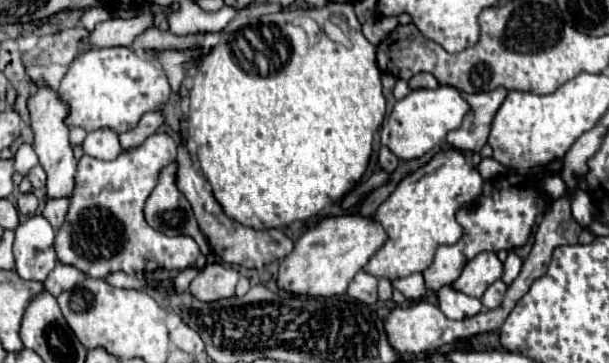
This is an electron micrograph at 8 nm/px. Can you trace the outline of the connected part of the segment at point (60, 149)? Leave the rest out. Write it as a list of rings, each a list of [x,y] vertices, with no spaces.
[[[40,87],[36,95],[28,101],[30,117],[32,117],[32,131],[34,131],[34,151],[40,159],[42,169],[48,175],[48,197],[70,197],[74,189],[74,173],[76,173],[76,159],[72,155],[72,147],[68,143],[68,127],[64,125],[64,119],[68,115],[66,103],[60,101],[58,93]]]

